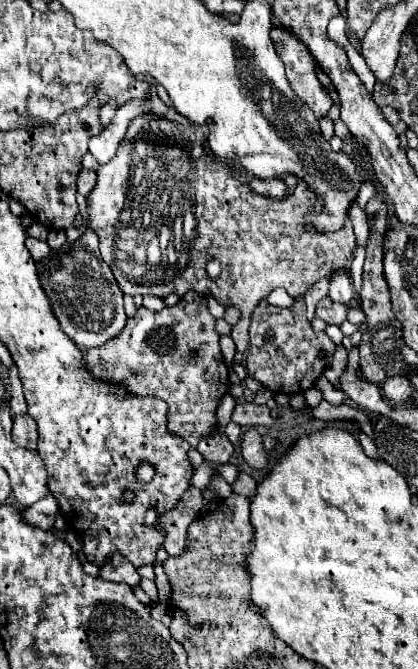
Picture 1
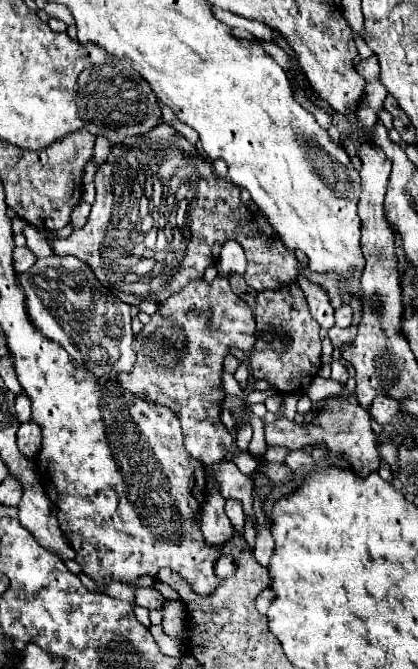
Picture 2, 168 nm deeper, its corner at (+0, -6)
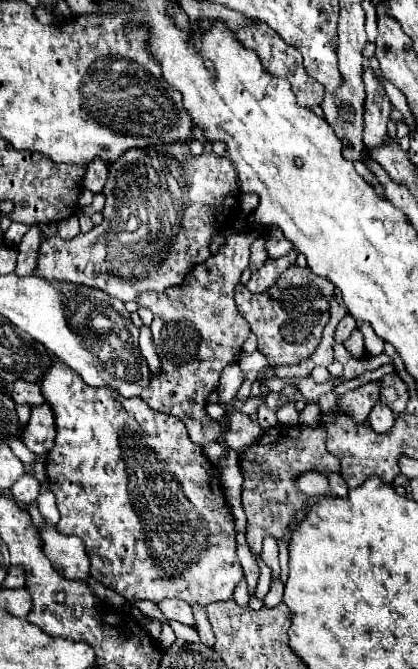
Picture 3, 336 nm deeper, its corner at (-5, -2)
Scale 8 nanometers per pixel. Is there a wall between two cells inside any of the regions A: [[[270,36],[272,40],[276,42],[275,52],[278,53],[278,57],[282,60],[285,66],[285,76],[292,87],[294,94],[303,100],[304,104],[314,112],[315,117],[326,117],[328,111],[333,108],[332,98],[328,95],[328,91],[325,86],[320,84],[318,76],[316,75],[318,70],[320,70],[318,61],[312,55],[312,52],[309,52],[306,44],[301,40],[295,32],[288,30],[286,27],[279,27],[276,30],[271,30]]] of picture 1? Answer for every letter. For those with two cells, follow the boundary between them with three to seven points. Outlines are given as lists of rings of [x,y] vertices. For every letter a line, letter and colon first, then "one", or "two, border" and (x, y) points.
A: one

